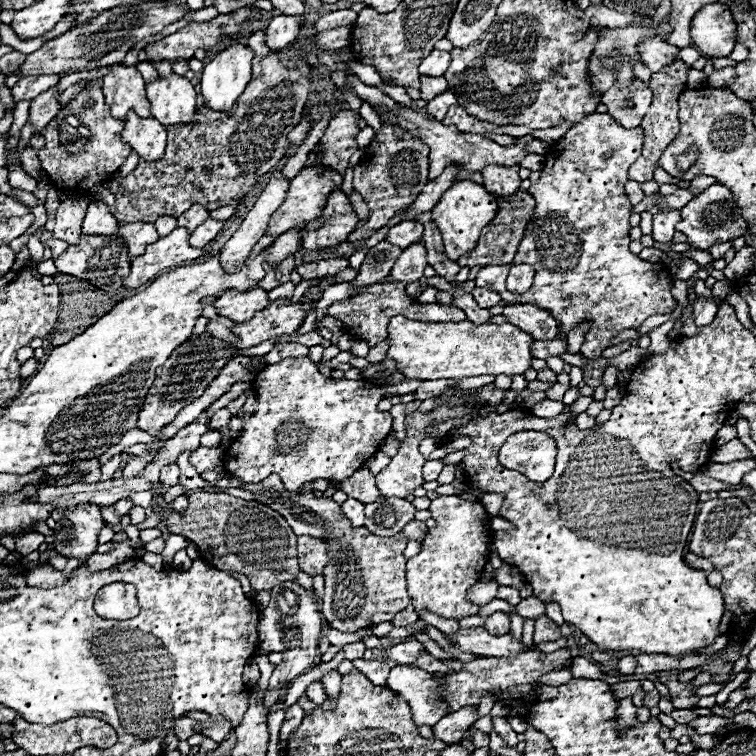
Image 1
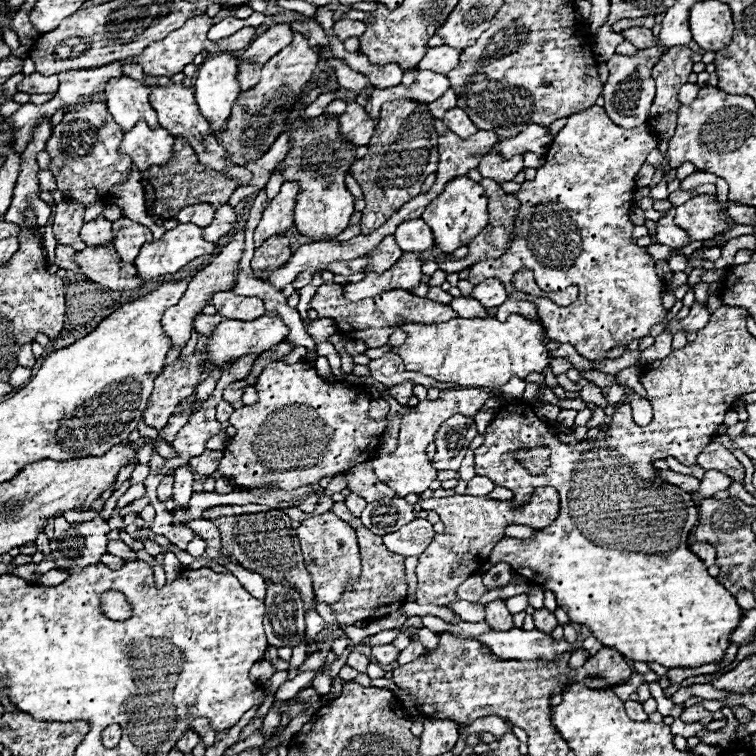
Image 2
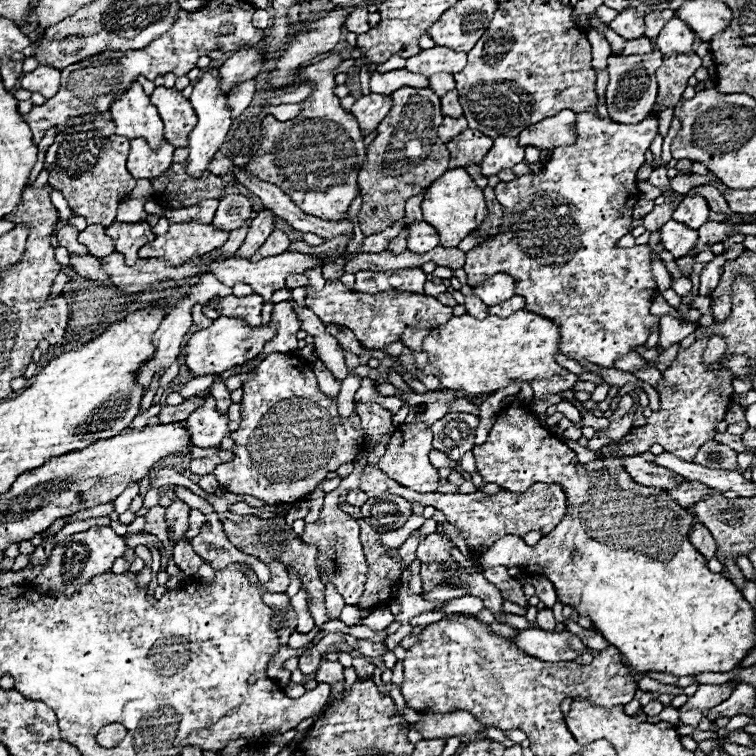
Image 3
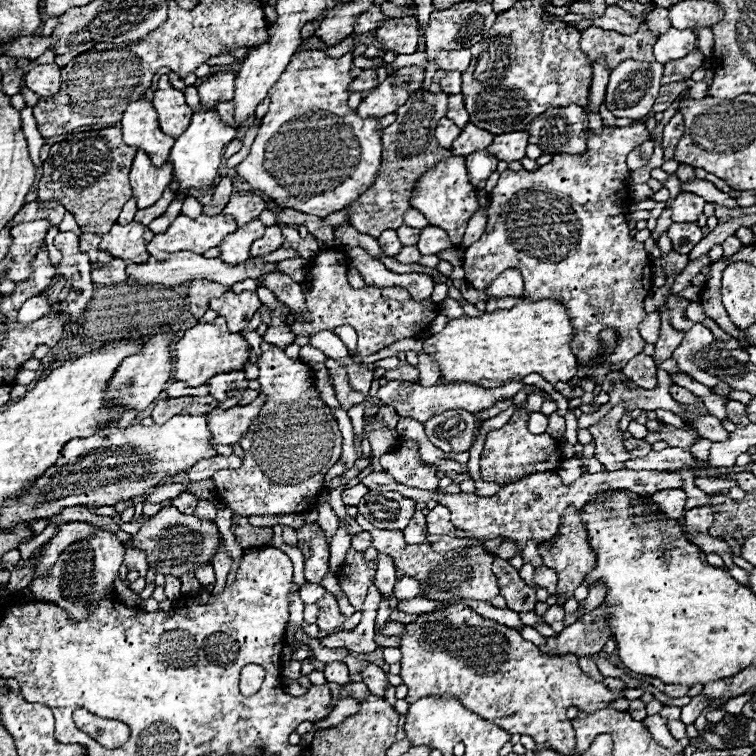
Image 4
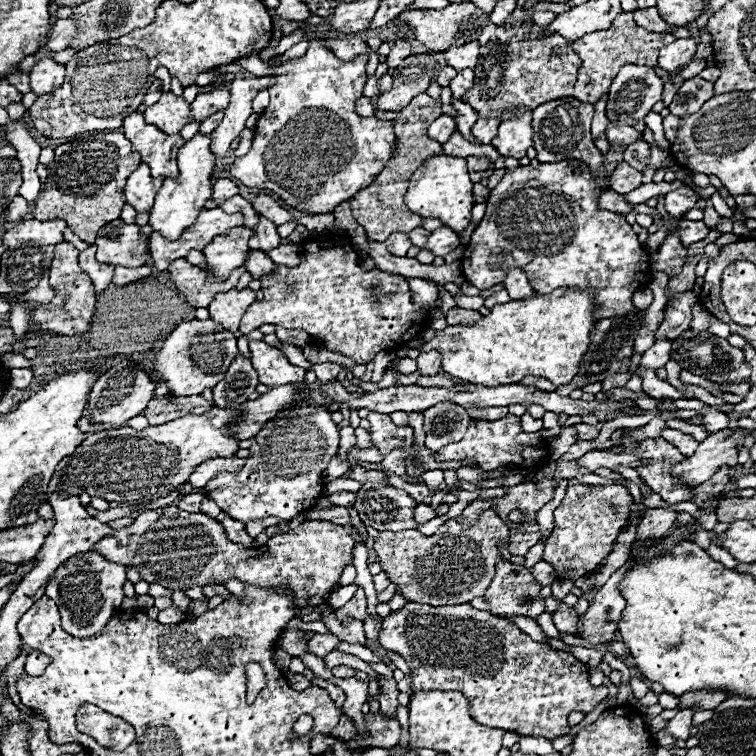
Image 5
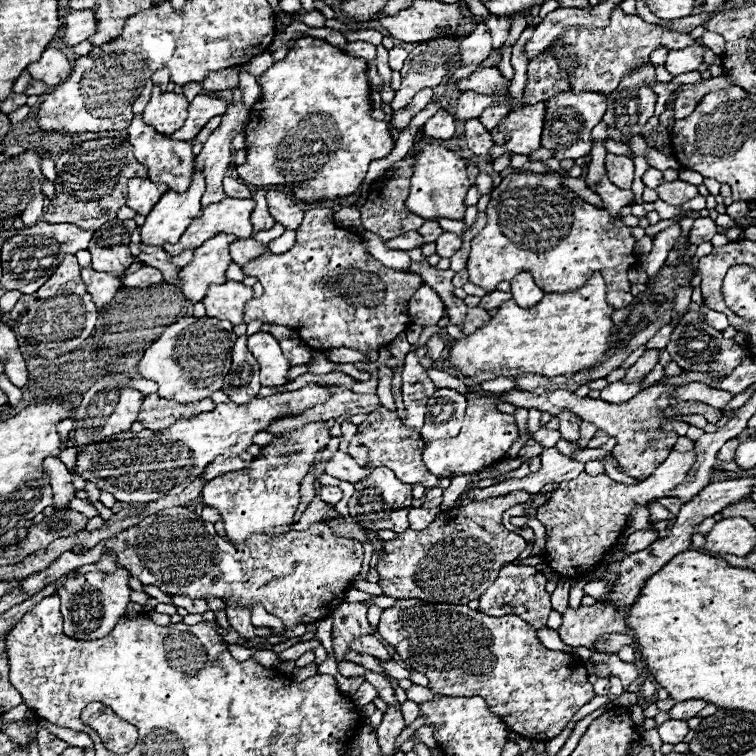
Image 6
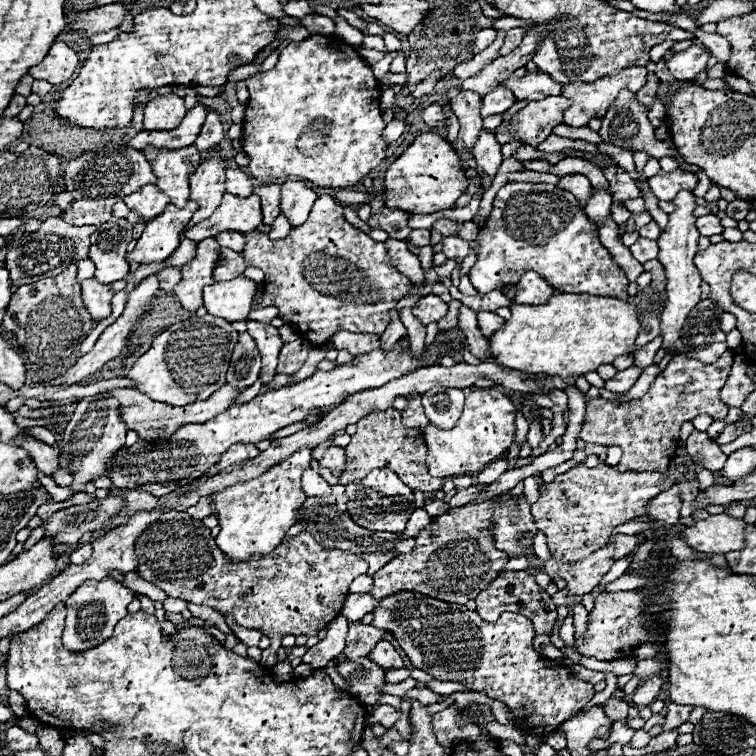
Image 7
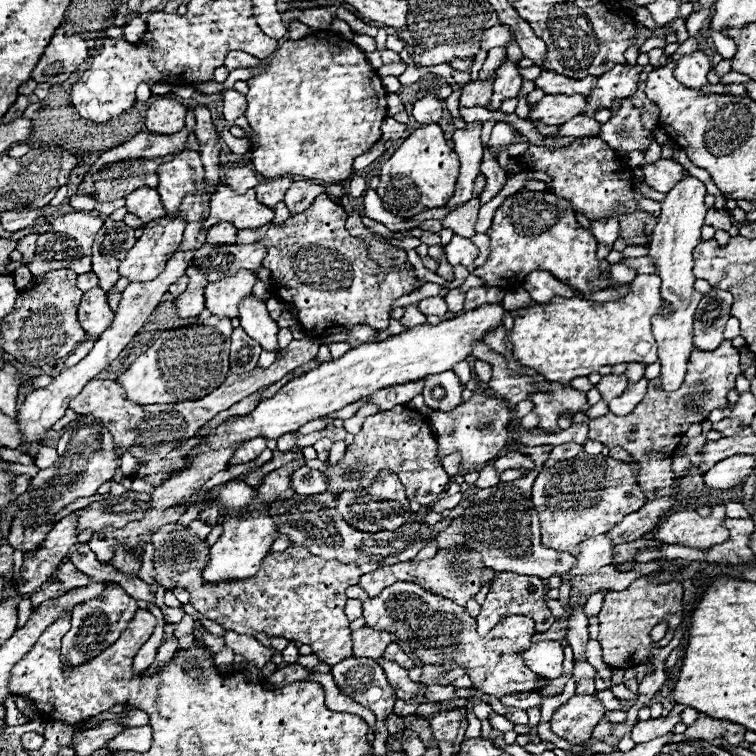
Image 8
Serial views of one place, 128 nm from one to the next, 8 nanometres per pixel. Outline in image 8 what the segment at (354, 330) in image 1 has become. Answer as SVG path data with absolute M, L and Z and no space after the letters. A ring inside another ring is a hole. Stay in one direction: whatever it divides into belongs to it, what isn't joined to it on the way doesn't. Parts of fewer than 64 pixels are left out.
M320 194L314 204L300 214L290 216L284 224L274 226L266 224L266 228L254 228L254 232L238 232L238 244L262 244L268 248L268 270L272 272L272 280L278 284L278 290L272 290L276 298L282 302L296 306L296 320L306 332L324 332L332 326L354 328L354 324L370 324L374 330L386 330L390 320L390 306L396 298L412 292L414 270L406 258L402 248L390 248L390 270L386 278L378 280L380 266L368 256L368 246L362 238L354 238L346 230L344 208L336 204L328 194Z

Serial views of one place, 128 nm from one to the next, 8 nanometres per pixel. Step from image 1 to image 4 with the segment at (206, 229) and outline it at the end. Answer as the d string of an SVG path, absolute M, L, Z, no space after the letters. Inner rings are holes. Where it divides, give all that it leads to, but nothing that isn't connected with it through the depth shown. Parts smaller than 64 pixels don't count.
M232 194L230 202L222 210L222 216L234 220L238 224L238 228L240 228L242 224L248 224L250 220L258 218L264 208L266 208L266 202L256 194L248 194L248 196Z

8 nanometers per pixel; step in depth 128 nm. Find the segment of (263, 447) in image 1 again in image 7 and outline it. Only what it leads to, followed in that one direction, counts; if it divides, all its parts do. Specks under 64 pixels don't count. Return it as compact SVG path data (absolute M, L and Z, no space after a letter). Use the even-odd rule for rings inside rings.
M248 320L248 330L250 336L254 338L256 342L256 348L260 352L260 358L262 358L262 370L260 370L260 380L262 384L268 384L274 380L274 376L278 374L276 372L276 366L278 366L278 354L280 354L280 348L282 348L282 340L280 340L280 334L278 334L278 328L270 326L270 324L262 324L262 322L254 322L254 320ZM302 448L262 476L210 494L214 514L222 526L216 544L226 556L232 560L248 560L250 554L270 554L282 542L286 532L298 522L298 510L306 500L306 494L300 488L300 478L302 472L310 468L310 452L310 448Z

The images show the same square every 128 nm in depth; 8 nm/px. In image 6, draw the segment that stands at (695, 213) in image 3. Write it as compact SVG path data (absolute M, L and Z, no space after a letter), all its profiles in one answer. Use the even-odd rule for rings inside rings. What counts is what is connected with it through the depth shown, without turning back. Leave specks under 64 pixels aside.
M676 180L676 182L664 182L662 186L656 188L660 194L660 200L664 200L666 204L672 206L680 206L688 200L692 200L694 196L698 196L698 190L694 184L688 184L684 180Z

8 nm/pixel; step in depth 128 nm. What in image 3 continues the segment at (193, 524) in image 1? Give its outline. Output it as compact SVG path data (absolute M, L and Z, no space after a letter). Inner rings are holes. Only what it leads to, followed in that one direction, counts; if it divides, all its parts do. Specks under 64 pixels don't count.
M228 514L224 520L224 532L228 536L228 540L244 554L250 554L254 558L258 558L264 564L270 564L270 560L278 558L286 564L286 568L296 568L298 580L300 584L306 588L308 592L308 612L312 614L316 626L322 626L324 622L328 622L330 618L326 616L326 608L324 608L324 582L320 580L316 568L314 568L314 558L316 558L316 550L302 544L300 538L292 532L292 528L286 524L284 516L278 518L260 518L256 514L246 514L246 516L238 516L238 514Z

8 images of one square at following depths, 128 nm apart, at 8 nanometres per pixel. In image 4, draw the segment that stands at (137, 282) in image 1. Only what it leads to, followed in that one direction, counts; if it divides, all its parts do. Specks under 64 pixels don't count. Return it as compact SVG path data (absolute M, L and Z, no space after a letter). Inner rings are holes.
M222 214L218 216L178 216L164 234L156 234L146 250L156 258L166 258L170 252L190 250L204 254L206 250L218 246L226 234L234 232L238 226L226 220Z

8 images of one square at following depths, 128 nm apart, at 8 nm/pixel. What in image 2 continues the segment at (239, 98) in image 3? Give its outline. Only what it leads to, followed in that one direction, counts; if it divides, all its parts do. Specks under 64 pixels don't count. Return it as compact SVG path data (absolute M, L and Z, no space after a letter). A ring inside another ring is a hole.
M244 62L244 64L240 66L240 84L242 84L242 92L250 90L258 80L260 80L260 66L256 66L254 62Z

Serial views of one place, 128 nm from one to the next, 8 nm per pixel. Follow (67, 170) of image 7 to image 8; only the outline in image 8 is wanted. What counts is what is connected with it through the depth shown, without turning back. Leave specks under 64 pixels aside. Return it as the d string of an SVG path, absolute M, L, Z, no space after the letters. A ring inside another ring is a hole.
M172 156L154 160L118 160L118 164L110 164L110 168L104 168L94 176L94 198L98 202L112 202L142 186L158 188L156 168L166 160L172 160Z

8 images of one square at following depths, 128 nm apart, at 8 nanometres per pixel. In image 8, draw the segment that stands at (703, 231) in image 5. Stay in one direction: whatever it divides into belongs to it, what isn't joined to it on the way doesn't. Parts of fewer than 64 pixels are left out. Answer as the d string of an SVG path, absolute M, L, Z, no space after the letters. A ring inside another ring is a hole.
M708 210L704 224L706 224L706 226L712 226L714 230L728 230L728 228L732 226L732 224L730 224L730 216L722 214L720 210Z

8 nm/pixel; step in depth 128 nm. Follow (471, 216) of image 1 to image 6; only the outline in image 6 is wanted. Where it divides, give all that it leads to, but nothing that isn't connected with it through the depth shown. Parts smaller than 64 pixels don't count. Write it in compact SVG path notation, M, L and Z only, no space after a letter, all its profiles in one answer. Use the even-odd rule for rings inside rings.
M424 144L424 148L416 156L416 166L412 174L410 194L406 198L406 206L410 212L426 218L450 218L450 220L462 220L466 212L466 192L470 188L470 180L466 174L466 160L460 158L456 152L446 150L440 144Z

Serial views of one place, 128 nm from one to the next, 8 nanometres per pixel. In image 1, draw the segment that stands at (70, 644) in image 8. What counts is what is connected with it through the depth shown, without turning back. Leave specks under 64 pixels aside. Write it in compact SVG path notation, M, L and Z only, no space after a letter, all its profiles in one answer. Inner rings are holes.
M94 502L68 508L64 518L56 522L54 546L68 558L92 556L98 548L98 532L104 528L104 520Z

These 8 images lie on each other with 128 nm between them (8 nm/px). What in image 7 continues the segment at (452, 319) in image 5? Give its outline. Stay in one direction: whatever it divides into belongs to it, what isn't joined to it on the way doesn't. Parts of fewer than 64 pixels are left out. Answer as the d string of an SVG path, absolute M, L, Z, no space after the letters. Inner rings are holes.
M476 312L476 316L478 316L478 328L484 336L490 336L498 328L502 328L502 324L504 324L504 318L500 318L494 312Z

